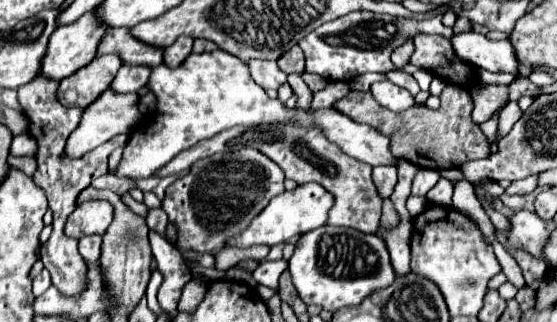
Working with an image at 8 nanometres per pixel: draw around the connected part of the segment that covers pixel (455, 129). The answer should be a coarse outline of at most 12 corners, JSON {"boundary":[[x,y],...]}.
{"boundary":[[457,85],[441,107],[393,113],[351,91],[335,109],[391,139],[391,153],[425,169],[491,155]]}

